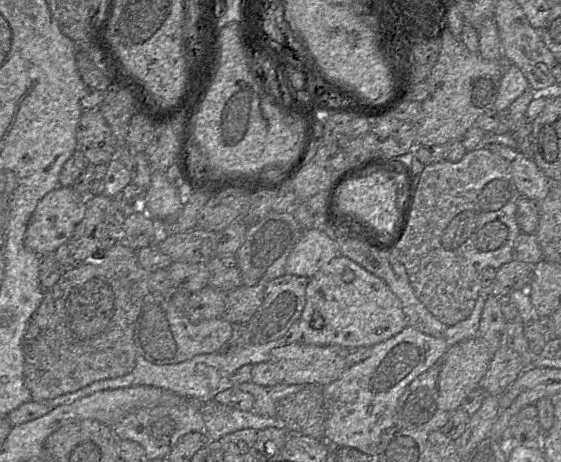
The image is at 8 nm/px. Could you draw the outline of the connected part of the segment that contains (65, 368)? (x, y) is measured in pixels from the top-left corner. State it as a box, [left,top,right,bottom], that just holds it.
[22,243,151,402]

